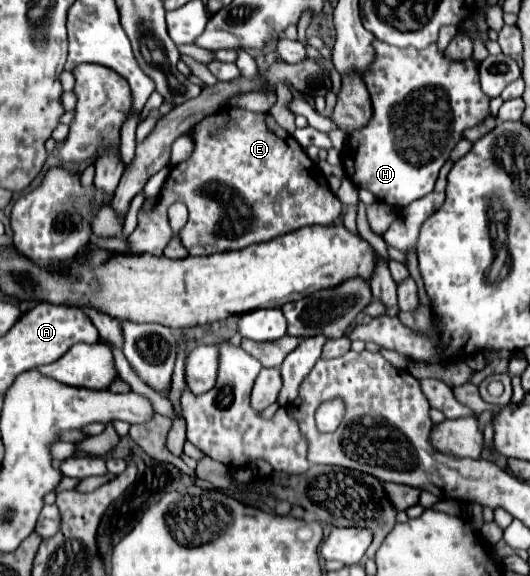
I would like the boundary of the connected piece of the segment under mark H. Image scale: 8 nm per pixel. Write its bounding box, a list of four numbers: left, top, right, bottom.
[342,40,490,208]

